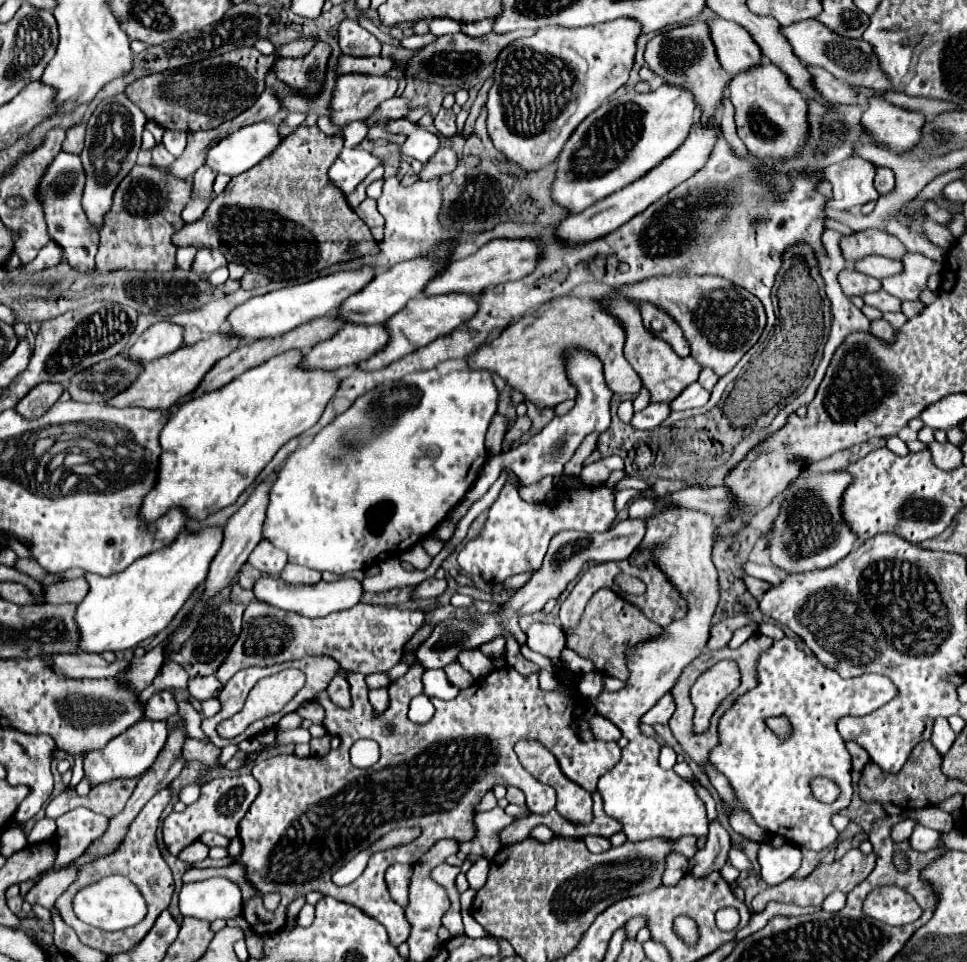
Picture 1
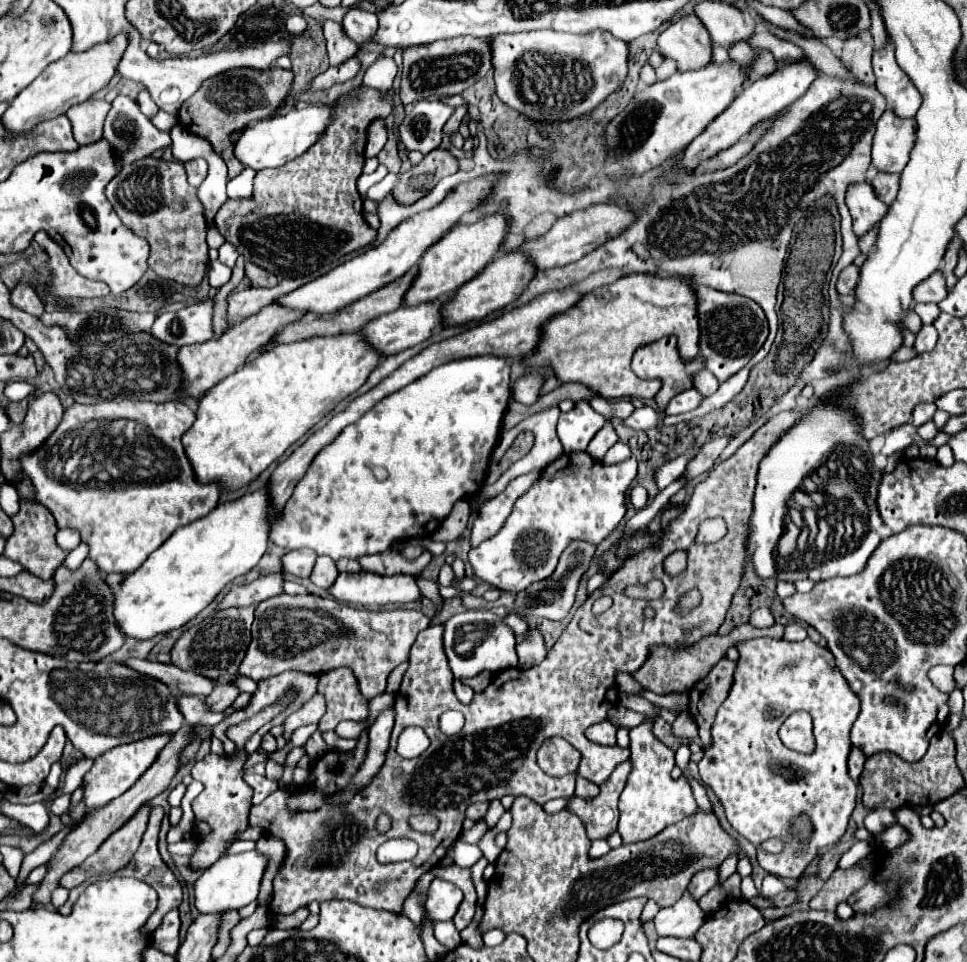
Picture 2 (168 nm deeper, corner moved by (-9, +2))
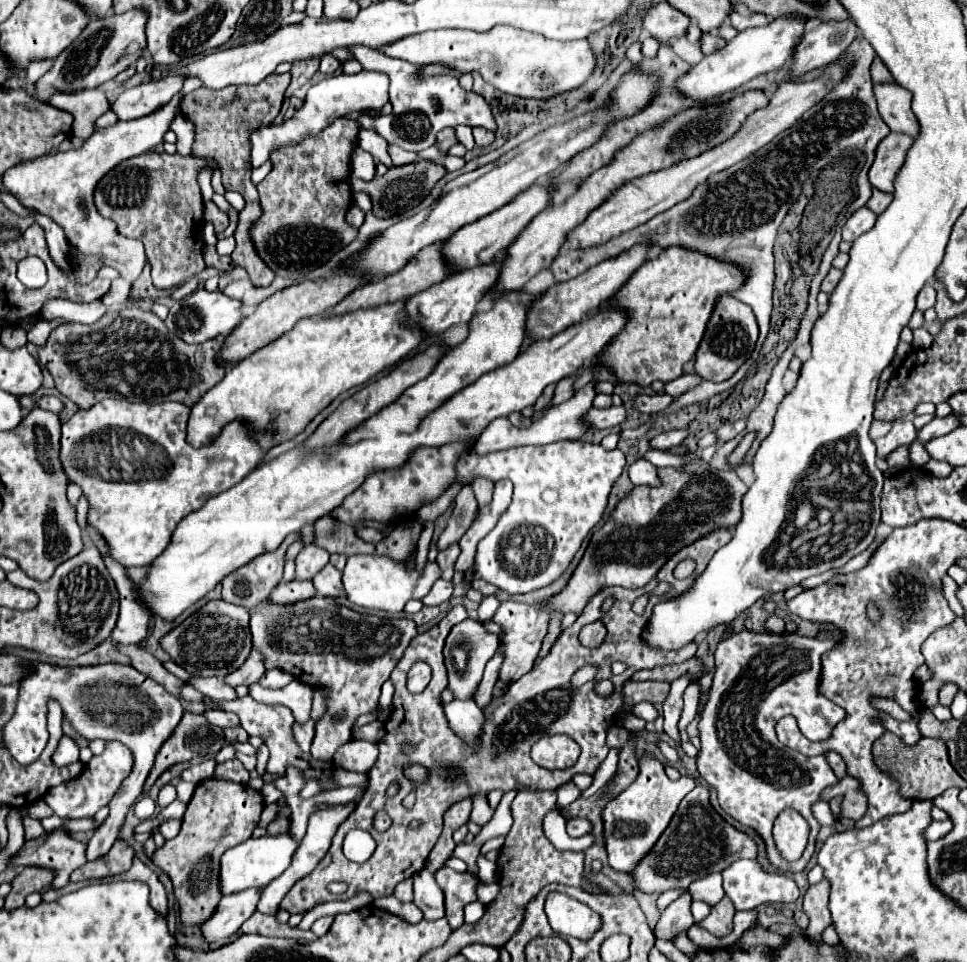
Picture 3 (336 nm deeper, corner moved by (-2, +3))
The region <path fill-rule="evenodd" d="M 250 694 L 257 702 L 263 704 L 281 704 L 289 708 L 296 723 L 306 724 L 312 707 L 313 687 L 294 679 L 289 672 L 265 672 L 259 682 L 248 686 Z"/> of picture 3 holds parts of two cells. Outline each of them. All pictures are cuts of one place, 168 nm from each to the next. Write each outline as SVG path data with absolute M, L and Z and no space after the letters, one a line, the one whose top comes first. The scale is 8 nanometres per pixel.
M275 669L275 671L265 672L259 680L259 684L266 689L282 689L290 682L293 682L294 676L292 676L289 672L280 671Z
M294 680L282 689L266 689L259 682L248 686L250 694L257 702L263 704L278 705L281 704L289 708L296 723L306 724L310 717L312 707L313 687L303 684L303 682Z

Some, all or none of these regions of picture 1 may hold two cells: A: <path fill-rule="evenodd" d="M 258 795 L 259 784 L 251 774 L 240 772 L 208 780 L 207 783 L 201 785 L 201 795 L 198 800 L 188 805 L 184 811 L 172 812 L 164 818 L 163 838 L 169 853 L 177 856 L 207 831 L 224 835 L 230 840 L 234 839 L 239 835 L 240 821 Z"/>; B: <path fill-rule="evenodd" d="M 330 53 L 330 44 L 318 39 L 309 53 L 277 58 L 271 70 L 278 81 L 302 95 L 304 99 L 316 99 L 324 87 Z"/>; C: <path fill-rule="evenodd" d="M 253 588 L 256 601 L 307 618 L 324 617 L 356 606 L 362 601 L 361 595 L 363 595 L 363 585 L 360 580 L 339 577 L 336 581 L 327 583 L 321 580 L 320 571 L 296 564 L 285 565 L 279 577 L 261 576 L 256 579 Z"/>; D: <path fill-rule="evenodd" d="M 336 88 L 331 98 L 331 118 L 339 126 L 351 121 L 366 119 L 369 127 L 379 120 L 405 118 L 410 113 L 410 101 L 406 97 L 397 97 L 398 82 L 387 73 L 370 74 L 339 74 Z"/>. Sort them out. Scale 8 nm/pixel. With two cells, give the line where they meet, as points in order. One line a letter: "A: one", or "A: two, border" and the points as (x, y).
A: one
B: one
C: two, border (278, 578), (290, 583), (314, 583), (320, 580)
D: two, border (395, 96), (385, 99), (366, 119)

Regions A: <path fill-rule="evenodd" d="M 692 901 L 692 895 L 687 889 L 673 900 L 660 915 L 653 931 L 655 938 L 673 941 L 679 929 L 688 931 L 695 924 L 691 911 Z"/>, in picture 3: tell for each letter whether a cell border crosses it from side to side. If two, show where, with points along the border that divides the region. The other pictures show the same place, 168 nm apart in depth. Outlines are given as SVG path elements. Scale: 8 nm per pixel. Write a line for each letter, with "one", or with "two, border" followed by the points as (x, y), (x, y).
A: one

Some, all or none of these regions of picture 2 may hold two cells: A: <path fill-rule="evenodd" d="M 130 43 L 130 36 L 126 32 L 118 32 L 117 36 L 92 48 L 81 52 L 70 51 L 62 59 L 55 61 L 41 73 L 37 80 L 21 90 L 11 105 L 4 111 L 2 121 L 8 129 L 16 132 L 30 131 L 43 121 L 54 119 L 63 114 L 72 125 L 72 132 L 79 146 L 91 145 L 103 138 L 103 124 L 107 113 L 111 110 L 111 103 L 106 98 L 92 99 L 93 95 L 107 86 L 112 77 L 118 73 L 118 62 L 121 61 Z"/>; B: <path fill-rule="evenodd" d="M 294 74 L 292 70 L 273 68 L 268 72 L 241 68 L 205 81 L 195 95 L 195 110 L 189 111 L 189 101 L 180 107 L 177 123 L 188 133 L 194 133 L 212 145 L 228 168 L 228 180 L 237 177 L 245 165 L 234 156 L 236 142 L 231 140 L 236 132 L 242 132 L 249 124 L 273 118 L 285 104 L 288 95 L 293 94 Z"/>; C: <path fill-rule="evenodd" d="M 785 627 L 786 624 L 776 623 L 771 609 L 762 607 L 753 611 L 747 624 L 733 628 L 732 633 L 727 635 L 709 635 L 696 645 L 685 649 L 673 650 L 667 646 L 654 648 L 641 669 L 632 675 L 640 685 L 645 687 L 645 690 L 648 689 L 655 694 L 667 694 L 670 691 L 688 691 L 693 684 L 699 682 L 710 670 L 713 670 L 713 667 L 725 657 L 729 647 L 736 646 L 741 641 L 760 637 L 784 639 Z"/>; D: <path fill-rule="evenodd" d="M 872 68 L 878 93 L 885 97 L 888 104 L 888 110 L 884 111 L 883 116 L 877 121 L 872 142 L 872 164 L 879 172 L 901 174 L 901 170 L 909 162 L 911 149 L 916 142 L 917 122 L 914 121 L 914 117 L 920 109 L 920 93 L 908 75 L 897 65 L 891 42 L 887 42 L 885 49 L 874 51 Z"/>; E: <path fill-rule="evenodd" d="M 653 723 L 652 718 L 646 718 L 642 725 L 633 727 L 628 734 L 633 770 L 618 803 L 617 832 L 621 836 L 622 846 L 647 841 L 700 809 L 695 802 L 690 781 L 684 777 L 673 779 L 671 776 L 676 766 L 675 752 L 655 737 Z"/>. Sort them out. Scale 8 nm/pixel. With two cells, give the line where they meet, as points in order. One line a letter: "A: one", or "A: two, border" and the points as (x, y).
A: two, border (91, 98), (73, 104), (66, 111), (67, 113)
B: one
C: two, border (748, 623), (757, 627), (771, 626), (775, 623)
D: two, border (888, 110), (890, 109), (903, 118), (913, 118)
E: one

